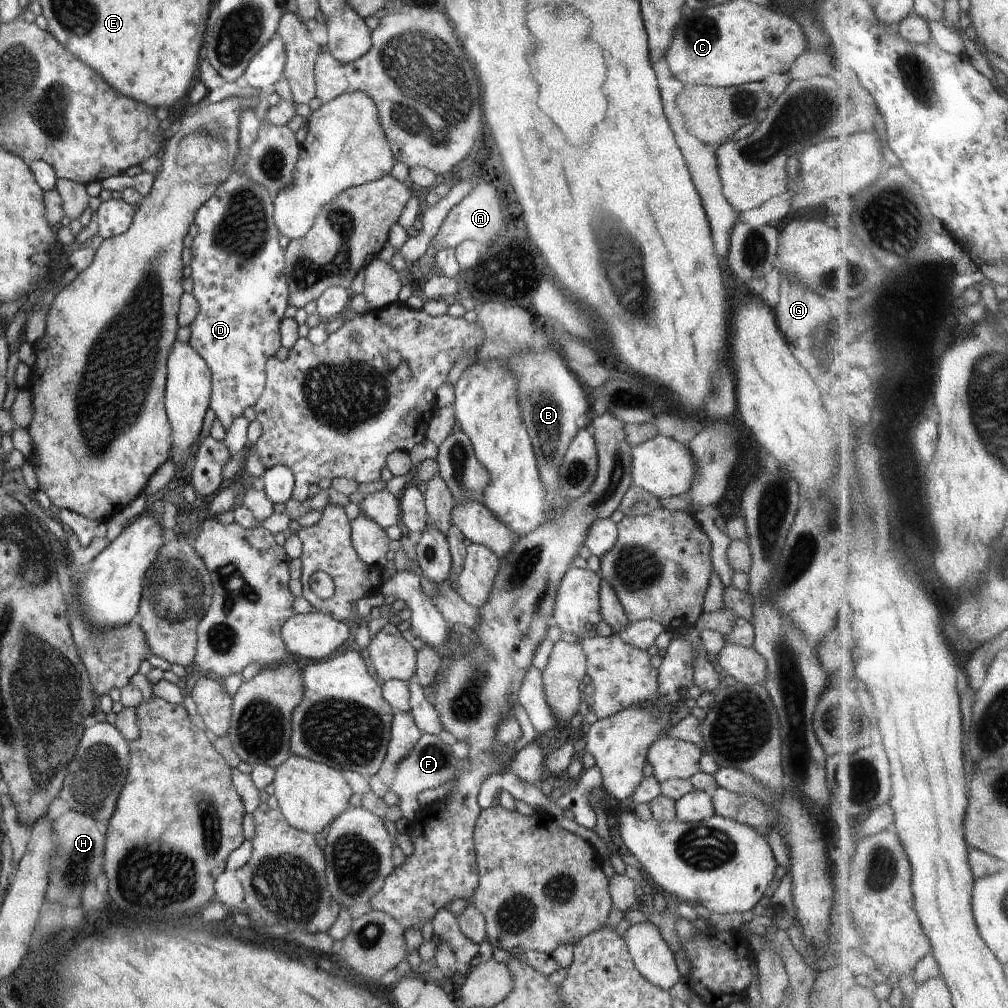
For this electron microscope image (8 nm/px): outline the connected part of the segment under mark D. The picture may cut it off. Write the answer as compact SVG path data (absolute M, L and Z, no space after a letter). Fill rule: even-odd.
M232 169L230 176L216 188L213 195L207 201L204 201L204 204L195 214L194 223L198 226L199 232L198 235L194 237L193 244L190 248L192 258L186 272L187 275L192 278L193 290L191 293L199 302L199 309L201 312L198 313L198 316L190 325L191 336L189 343L192 345L192 348L196 349L197 354L206 361L206 364L210 369L212 388L209 407L214 410L216 418L223 424L226 432L229 431L233 420L242 417L242 413L249 406L254 407L258 398L263 394L267 381L267 374L265 371L267 360L270 357L274 357L281 347L280 325L282 320L285 319L285 310L289 305L289 288L285 277L285 250L282 249L278 243L278 236L280 236L280 233L273 219L273 199L274 195L270 194L264 187L253 183L244 173L238 173L236 170Z

